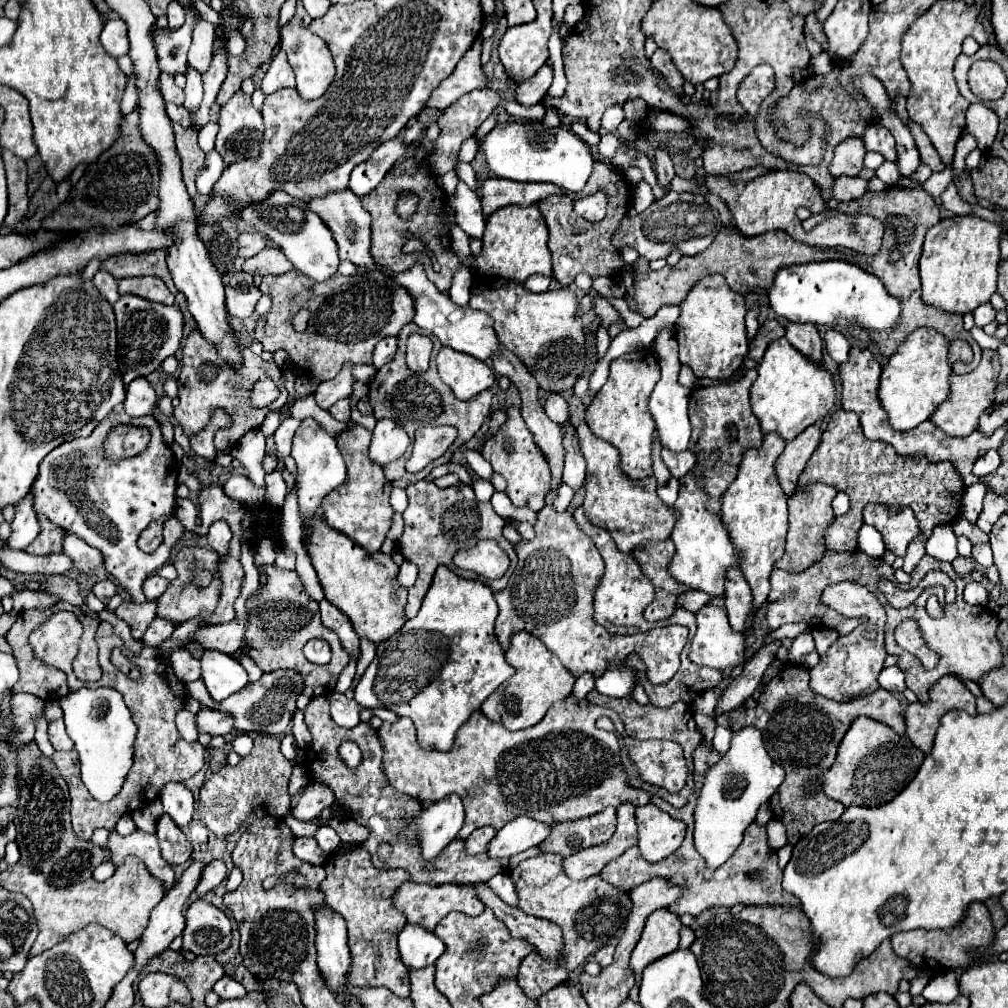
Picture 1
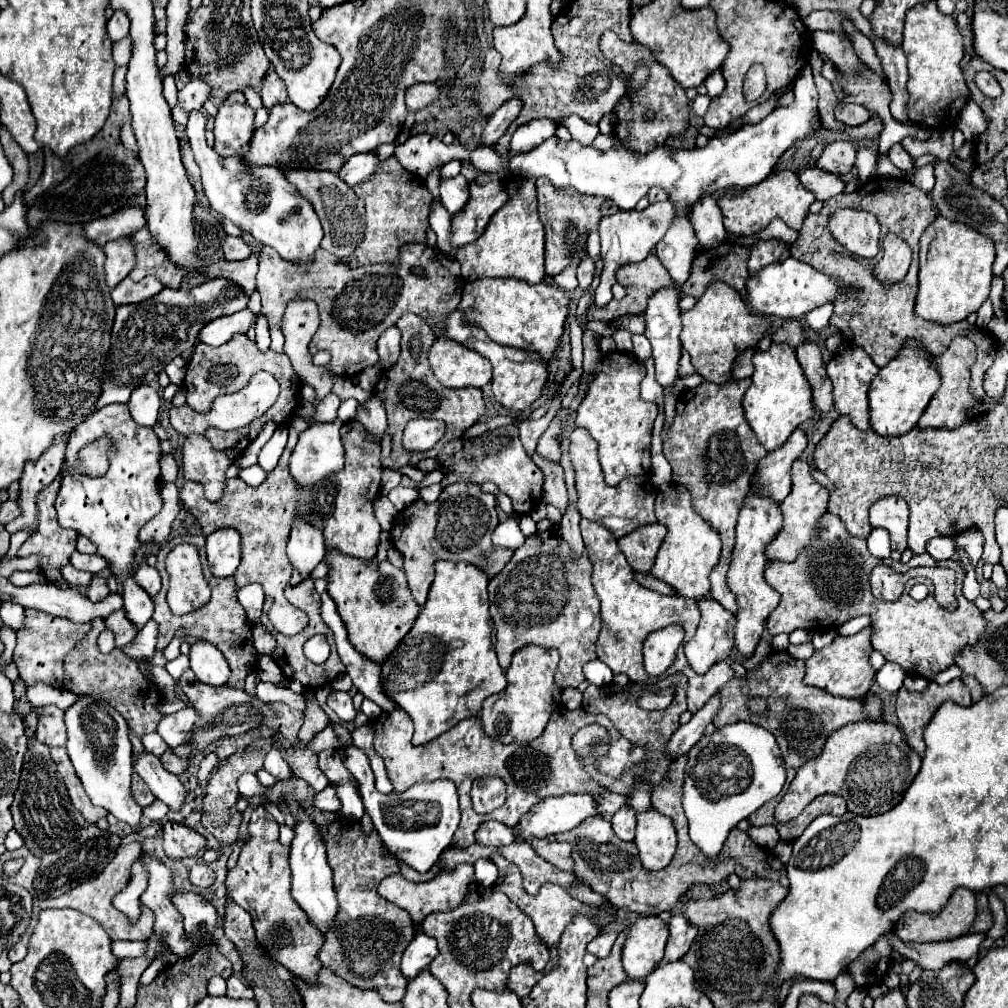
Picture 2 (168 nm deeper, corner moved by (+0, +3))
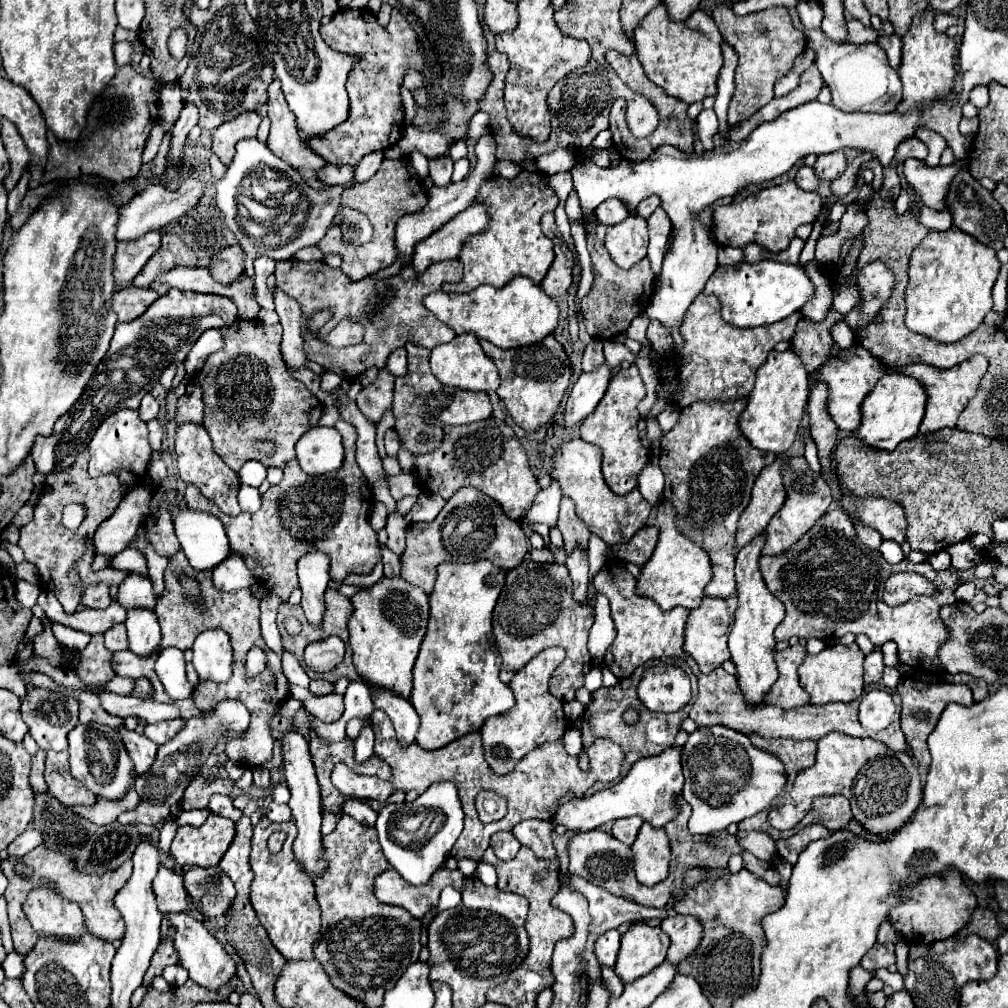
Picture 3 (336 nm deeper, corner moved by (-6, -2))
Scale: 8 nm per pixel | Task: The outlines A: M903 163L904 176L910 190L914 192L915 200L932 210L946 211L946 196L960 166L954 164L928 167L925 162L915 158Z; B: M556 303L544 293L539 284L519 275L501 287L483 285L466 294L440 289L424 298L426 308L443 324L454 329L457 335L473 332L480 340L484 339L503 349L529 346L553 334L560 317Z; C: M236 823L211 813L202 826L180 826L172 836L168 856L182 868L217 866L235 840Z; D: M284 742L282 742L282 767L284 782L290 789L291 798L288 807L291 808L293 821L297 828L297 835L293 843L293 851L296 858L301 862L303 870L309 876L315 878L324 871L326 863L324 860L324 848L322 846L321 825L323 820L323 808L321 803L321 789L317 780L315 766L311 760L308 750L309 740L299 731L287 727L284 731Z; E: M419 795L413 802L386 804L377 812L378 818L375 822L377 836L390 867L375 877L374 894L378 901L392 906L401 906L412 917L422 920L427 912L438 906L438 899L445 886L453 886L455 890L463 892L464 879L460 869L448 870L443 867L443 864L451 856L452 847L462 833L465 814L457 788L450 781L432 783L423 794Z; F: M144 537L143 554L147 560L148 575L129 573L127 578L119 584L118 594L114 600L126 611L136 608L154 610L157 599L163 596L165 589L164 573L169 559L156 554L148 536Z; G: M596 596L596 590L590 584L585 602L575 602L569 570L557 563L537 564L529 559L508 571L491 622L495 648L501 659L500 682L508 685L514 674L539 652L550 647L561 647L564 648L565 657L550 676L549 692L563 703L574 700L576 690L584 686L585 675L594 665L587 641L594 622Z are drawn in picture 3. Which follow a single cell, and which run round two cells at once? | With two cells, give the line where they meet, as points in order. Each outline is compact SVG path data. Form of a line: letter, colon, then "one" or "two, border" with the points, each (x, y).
A: one
B: one
C: one
D: one
E: two, border (390, 867), (392, 866), (407, 881), (413, 884), (427, 882), (442, 867)
F: two, border (148, 574), (151, 580), (153, 595), (157, 598)
G: one

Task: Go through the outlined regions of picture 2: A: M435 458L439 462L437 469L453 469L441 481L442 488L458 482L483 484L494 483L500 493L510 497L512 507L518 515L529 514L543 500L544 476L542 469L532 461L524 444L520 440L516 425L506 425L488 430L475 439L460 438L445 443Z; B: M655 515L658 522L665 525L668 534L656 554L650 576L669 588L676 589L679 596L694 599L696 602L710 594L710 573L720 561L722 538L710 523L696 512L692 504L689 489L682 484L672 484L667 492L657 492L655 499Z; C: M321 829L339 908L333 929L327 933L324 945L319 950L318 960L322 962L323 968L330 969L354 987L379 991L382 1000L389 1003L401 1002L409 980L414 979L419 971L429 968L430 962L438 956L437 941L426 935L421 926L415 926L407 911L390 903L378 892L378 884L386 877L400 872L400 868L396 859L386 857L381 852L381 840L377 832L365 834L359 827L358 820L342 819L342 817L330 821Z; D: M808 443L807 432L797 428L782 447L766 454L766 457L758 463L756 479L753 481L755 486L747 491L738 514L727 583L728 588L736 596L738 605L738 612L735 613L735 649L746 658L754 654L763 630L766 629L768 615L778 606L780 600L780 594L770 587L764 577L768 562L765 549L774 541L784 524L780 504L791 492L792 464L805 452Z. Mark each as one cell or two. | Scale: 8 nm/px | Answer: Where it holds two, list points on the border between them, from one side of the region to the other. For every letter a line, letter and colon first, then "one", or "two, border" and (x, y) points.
A: one
B: one
C: two, border (415, 926), (411, 939), (402, 951), (399, 965), (399, 971), (408, 980)
D: two, border (755, 485), (765, 496), (769, 496), (780, 503)

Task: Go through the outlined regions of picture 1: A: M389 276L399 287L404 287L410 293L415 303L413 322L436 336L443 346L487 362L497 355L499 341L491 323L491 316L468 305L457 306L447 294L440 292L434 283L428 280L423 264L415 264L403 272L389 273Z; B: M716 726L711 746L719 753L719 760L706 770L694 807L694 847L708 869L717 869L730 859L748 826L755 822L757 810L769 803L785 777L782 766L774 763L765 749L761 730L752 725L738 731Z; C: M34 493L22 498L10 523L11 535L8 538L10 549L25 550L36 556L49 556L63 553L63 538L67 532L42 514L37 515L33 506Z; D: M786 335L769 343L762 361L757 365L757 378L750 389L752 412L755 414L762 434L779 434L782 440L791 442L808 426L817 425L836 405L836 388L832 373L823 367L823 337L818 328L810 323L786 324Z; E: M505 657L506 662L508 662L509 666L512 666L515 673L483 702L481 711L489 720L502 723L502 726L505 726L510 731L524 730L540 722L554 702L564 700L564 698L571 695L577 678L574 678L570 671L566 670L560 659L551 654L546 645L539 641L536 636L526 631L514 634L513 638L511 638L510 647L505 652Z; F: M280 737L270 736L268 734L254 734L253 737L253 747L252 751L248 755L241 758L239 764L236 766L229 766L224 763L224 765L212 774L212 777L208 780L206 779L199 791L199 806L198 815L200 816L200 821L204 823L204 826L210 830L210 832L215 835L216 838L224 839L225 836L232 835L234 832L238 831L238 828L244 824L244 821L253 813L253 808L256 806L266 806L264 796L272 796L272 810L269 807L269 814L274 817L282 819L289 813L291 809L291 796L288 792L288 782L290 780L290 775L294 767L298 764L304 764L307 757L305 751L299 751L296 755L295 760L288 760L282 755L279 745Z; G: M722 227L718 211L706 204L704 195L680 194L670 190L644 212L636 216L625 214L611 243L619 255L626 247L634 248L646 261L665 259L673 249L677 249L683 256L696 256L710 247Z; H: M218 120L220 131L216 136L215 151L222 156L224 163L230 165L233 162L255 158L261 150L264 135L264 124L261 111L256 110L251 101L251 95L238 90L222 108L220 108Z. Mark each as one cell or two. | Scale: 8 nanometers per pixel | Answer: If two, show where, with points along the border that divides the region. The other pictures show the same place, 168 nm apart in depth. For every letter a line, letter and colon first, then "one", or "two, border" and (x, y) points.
A: one
B: two, border (734, 731), (731, 734), (727, 750), (719, 754)
C: two, border (37, 515), (40, 531), (25, 549)
D: two, border (785, 337), (803, 355), (821, 366)
E: one
F: one
G: one
H: one

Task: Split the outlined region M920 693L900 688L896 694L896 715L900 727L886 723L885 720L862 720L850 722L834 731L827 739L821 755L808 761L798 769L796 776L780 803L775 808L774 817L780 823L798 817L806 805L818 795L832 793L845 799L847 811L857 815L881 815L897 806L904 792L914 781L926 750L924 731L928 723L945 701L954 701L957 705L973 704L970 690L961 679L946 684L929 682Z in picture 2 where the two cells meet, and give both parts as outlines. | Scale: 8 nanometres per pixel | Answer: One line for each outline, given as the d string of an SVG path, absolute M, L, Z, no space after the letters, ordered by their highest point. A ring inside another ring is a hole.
M954 679L946 684L938 684L935 682L929 682L926 689L920 693L910 692L904 688L900 688L896 694L896 715L900 721L900 728L903 730L903 737L908 742L910 747L918 753L918 755L923 756L926 750L926 743L924 742L924 731L928 726L928 723L936 714L936 710L940 708L942 703L945 701L954 701L957 705L969 706L973 704L971 699L970 690L964 685L961 679Z
M862 720L850 722L834 731L827 739L821 755L808 761L798 769L796 776L780 803L774 817L780 823L798 817L806 805L818 795L832 793L845 799L847 811L857 815L881 815L897 806L904 792L914 781L923 756L903 737L903 730L885 720Z

